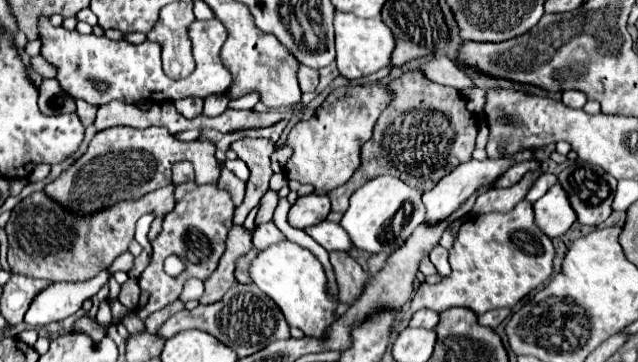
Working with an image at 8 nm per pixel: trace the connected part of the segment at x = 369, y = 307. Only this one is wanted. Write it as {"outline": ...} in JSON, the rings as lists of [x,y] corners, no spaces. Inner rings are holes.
{"outline":[[[422,225],[418,227],[412,237],[390,255],[390,261],[386,263],[386,269],[382,269],[382,275],[378,275],[376,279],[368,281],[366,291],[362,293],[362,297],[346,311],[346,317],[362,317],[362,313],[372,313],[378,307],[404,307],[414,293],[414,277],[418,273],[418,265],[420,261],[430,253],[432,247],[438,245],[442,233],[446,231],[446,225],[434,225],[434,229]]]}

